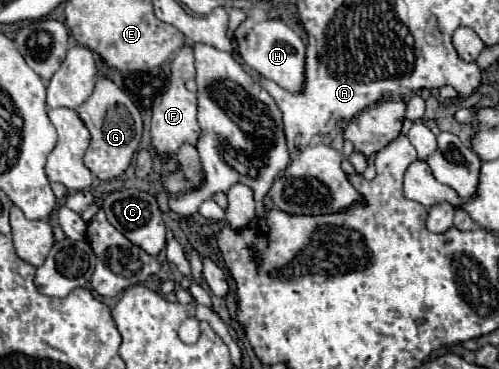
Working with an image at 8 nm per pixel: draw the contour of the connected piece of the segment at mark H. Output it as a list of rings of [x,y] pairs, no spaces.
[[[246,19],[236,29],[236,39],[240,45],[240,57],[252,69],[256,69],[262,77],[278,83],[282,89],[290,93],[300,93],[304,89],[304,61],[306,61],[306,45],[300,35],[282,21],[254,21]]]

